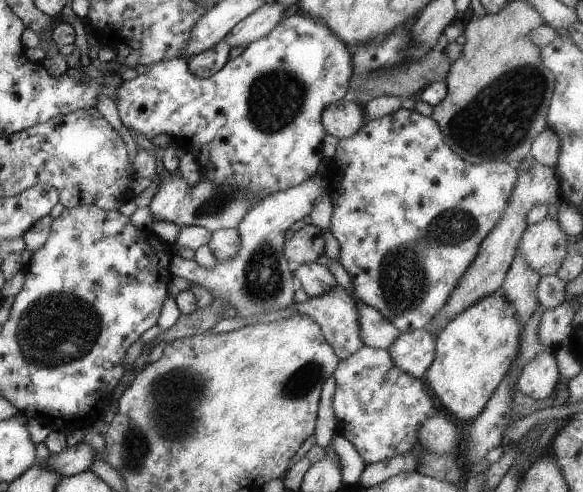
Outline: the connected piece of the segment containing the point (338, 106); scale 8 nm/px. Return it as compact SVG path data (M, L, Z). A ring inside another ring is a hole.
M340 99L324 108L320 121L326 134L343 140L352 137L367 119L364 117L362 105Z

